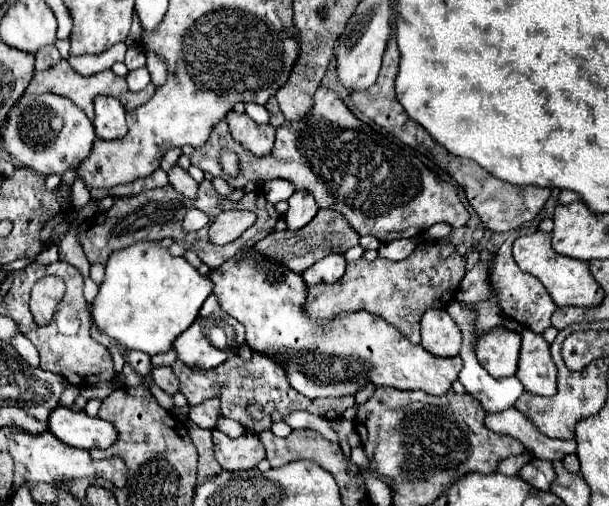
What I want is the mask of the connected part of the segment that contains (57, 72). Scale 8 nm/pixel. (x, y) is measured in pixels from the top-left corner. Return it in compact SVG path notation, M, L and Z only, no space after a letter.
M60 60L56 66L48 68L48 70L42 70L42 72L36 72L36 76L32 78L30 86L26 88L24 94L44 94L44 92L52 92L52 94L60 94L60 96L66 96L70 98L78 108L82 108L86 112L86 116L92 120L94 118L94 98L96 96L114 96L122 102L124 108L138 108L142 106L154 92L154 86L148 84L144 90L140 92L130 92L128 96L128 88L126 88L126 78L120 78L116 76L112 70L104 70L104 72L98 72L98 74L92 74L92 76L82 76L78 72L72 70L72 66L68 64L68 60Z

